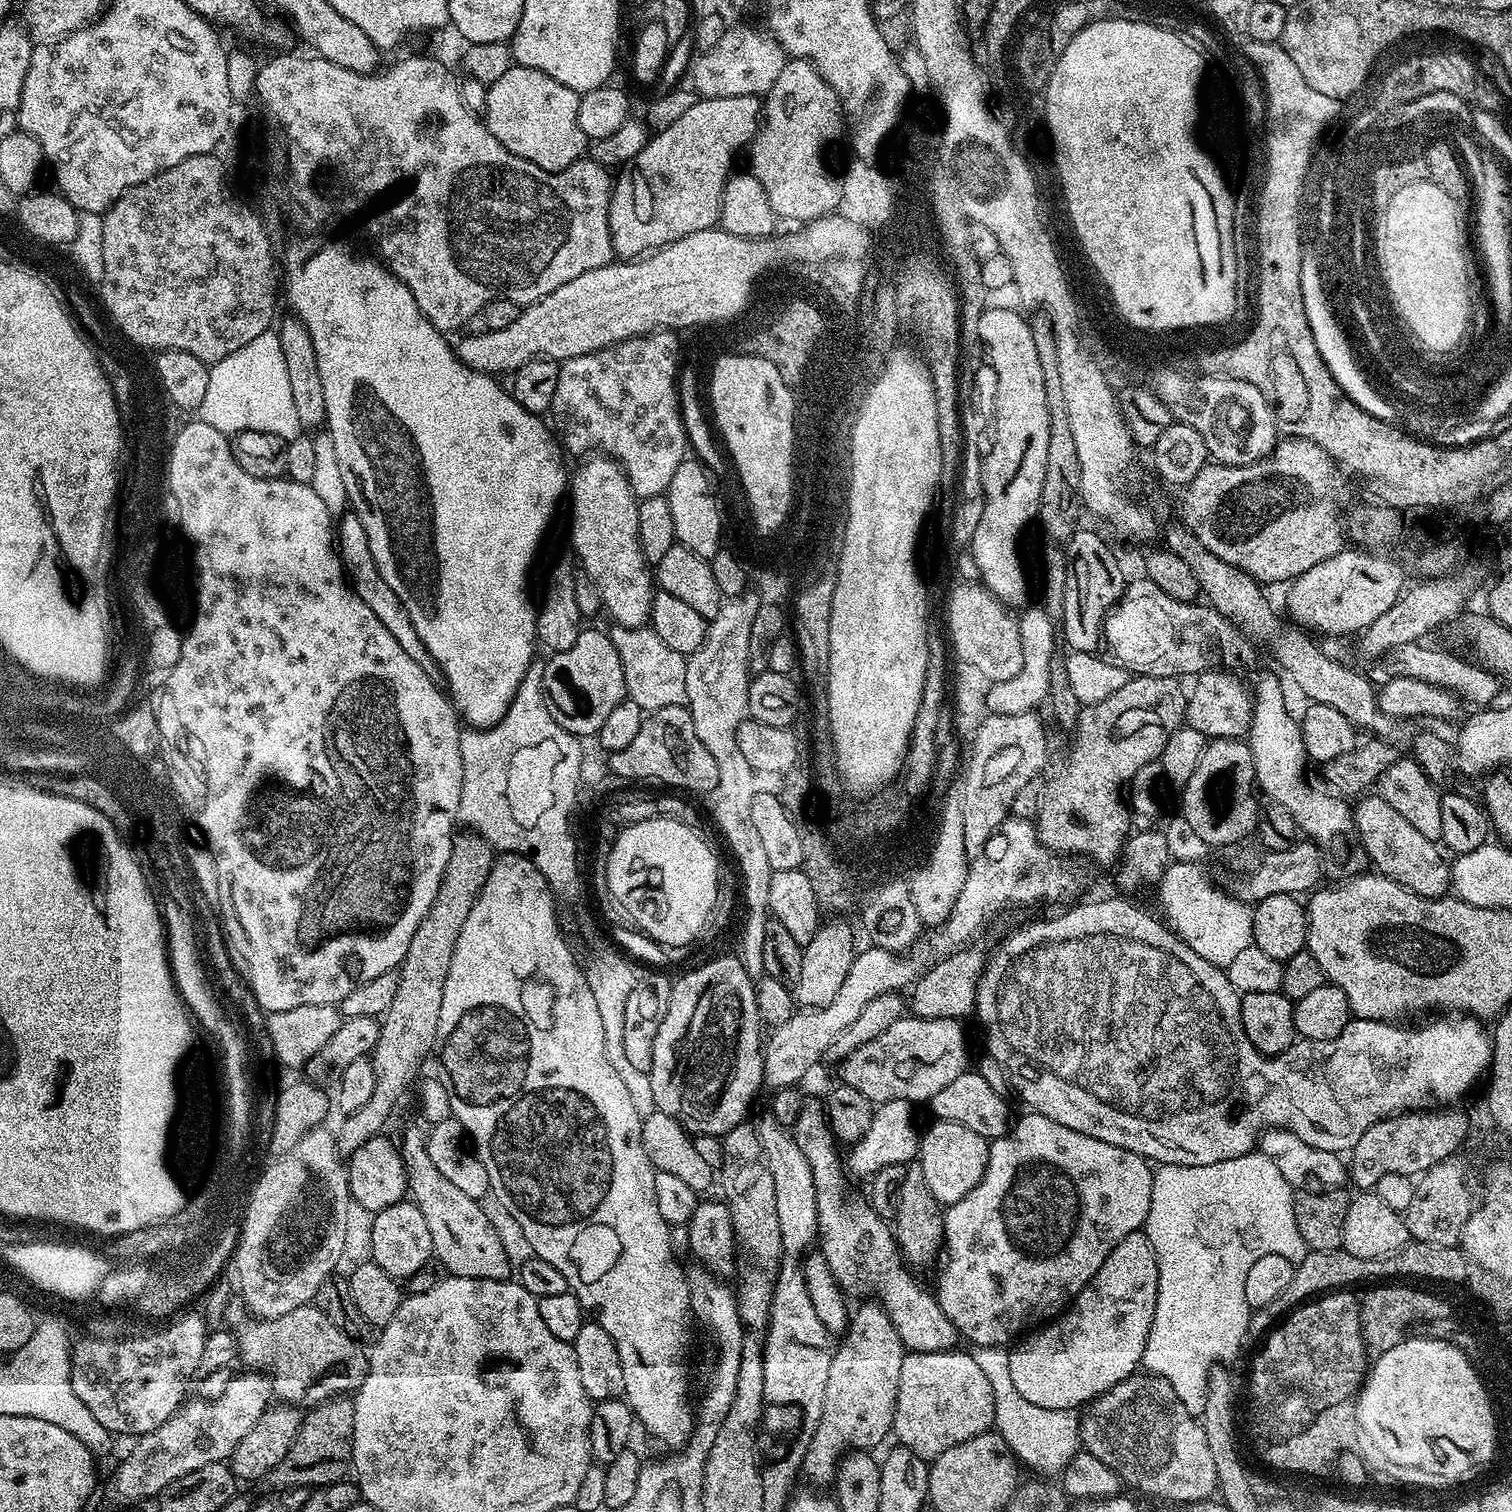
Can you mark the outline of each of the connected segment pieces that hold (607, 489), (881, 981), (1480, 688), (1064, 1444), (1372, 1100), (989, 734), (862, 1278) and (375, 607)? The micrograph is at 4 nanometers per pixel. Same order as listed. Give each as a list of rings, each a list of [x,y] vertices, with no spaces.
[[[596,454],[581,464],[584,465],[576,473],[573,471],[570,476],[573,548],[571,551],[578,557],[579,567],[584,568],[590,574],[590,578],[597,583],[603,607],[616,619],[615,623],[621,628],[643,628],[649,623],[652,614],[654,576],[640,549],[638,498],[632,493],[626,472],[615,460],[603,454]]]
[[[868,946],[865,952],[863,949],[857,955],[850,966],[850,974],[846,974],[846,982],[842,982],[838,994],[834,994],[834,1002],[830,1002],[824,1008],[793,1011],[792,1016],[786,1018],[786,1022],[782,1022],[782,1026],[772,1028],[762,1044],[764,1088],[775,1090],[799,1085],[799,1080],[823,1056],[827,1057],[831,1053],[834,1042],[838,1042],[838,1038],[846,1034],[847,1028],[858,1019],[858,1014],[862,1014],[862,1010],[866,1010],[866,1006],[870,1006],[870,1002],[874,1002],[874,998],[915,985],[930,964],[922,953],[916,951],[900,955],[888,952],[884,948]]]
[[[1428,642],[1394,646],[1386,654],[1375,657],[1371,664],[1372,669],[1367,669],[1366,675],[1376,686],[1390,682],[1394,678],[1418,678],[1418,682],[1430,682],[1430,686],[1438,686],[1442,690],[1454,693],[1456,699],[1465,705],[1491,705],[1488,703],[1499,694],[1500,688],[1502,689],[1501,681],[1493,672],[1474,662],[1464,662],[1460,657],[1443,652],[1440,648],[1431,648]]]
[[[978,1346],[971,1351],[971,1355],[989,1379],[994,1393],[995,1431],[1007,1442],[1023,1465],[1025,1463],[1044,1476],[1063,1473],[1082,1446],[1079,1417],[1073,1411],[1047,1410],[1026,1401],[1018,1389],[1014,1388],[1010,1375],[1009,1351],[1005,1347]]]
[[[1092,900],[1089,904],[1085,902],[1077,903],[1069,912],[1064,912],[1061,916],[1052,916],[1049,920],[1036,920],[1033,924],[1024,924],[1000,949],[996,952],[996,957],[989,959],[984,966],[984,973],[980,976],[980,981],[976,983],[976,1006],[974,1009],[974,1017],[980,1023],[980,1028],[984,1031],[984,1044],[987,1055],[993,1056],[1001,1066],[1008,1072],[1008,1078],[1011,1087],[1016,1088],[1016,1092],[1029,1105],[1027,1106],[1031,1111],[1042,1114],[1046,1118],[1050,1118],[1050,1122],[1058,1122],[1061,1126],[1070,1126],[1070,1130],[1078,1130],[1078,1134],[1086,1134],[1098,1138],[1102,1142],[1110,1142],[1110,1146],[1122,1146],[1126,1150],[1130,1150],[1134,1154],[1144,1157],[1149,1162],[1155,1162],[1157,1165],[1161,1164],[1177,1164],[1178,1166],[1210,1166],[1214,1162],[1226,1162],[1230,1158],[1238,1158],[1244,1156],[1246,1153],[1253,1151],[1257,1147],[1258,1137],[1268,1128],[1286,1128],[1293,1132],[1298,1138],[1302,1138],[1302,1142],[1306,1142],[1310,1146],[1314,1146],[1318,1150],[1326,1150],[1327,1152],[1335,1152],[1337,1154],[1344,1154],[1351,1150],[1355,1143],[1358,1142],[1362,1134],[1369,1130],[1370,1126],[1374,1126],[1380,1120],[1384,1120],[1389,1116],[1397,1116],[1400,1113],[1407,1113],[1410,1109],[1417,1107],[1420,1102],[1424,1102],[1433,1096],[1436,1100],[1441,1100],[1442,1103],[1448,1104],[1451,1100],[1460,1100],[1472,1087],[1476,1084],[1476,1079],[1483,1077],[1487,1073],[1488,1065],[1492,1059],[1492,1041],[1490,1039],[1490,1032],[1487,1027],[1476,1017],[1467,1014],[1440,1014],[1437,1020],[1432,1020],[1428,1024],[1428,1028],[1403,1028],[1400,1022],[1389,1022],[1387,1020],[1358,1020],[1355,1018],[1349,1019],[1346,1030],[1342,1030],[1342,1034],[1338,1034],[1338,1038],[1330,1038],[1329,1040],[1305,1040],[1303,1038],[1297,1039],[1295,1044],[1290,1046],[1290,1050],[1286,1050],[1277,1056],[1264,1056],[1256,1049],[1250,1042],[1250,1038],[1246,1038],[1246,1030],[1242,1030],[1240,1025],[1240,998],[1241,993],[1236,991],[1236,988],[1230,981],[1228,981],[1228,973],[1223,967],[1212,965],[1204,958],[1199,957],[1198,954],[1190,948],[1186,942],[1182,941],[1175,935],[1171,928],[1165,926],[1157,917],[1151,916],[1148,912],[1143,912],[1136,904],[1131,904],[1128,900]]]
[[[1035,711],[1020,714],[988,714],[985,721],[978,726],[975,735],[971,737],[972,754],[968,758],[968,769],[964,772],[964,789],[958,793],[962,806],[964,852],[969,861],[976,860],[978,854],[982,854],[986,842],[990,842],[990,838],[1002,826],[1002,822],[1009,819],[1018,790],[1033,783],[1048,760],[1048,732],[1036,715]]]
[[[809,1095],[805,1099],[802,1114],[798,1114],[794,1135],[798,1148],[802,1154],[806,1154],[814,1174],[820,1223],[818,1248],[824,1253],[837,1284],[849,1297],[878,1298],[888,1311],[908,1352],[934,1353],[955,1349],[959,1345],[957,1342],[960,1342],[960,1335],[954,1322],[946,1318],[935,1295],[931,1291],[923,1292],[919,1282],[898,1259],[898,1245],[889,1221],[880,1217],[865,1197],[863,1200],[860,1196],[852,1196],[848,1189],[849,1173],[842,1156],[840,1160],[842,1148],[828,1125],[826,1104],[821,1097],[819,1100]]]
[[[345,511],[335,521],[334,543],[336,551],[340,553],[340,565],[344,568],[344,575],[348,577],[348,584],[354,590],[354,594],[358,594],[358,598],[362,598],[366,606],[370,606],[370,610],[378,617],[378,622],[382,622],[382,626],[396,630],[394,631],[394,642],[398,642],[398,646],[410,658],[414,658],[414,662],[422,668],[426,675],[431,678],[435,677],[438,672],[436,663],[432,661],[432,656],[426,650],[426,646],[422,646],[402,602],[398,602],[398,594],[394,594],[390,586],[386,586],[382,574],[378,574],[378,566],[374,566],[374,554],[370,554],[370,544],[366,542],[366,528],[362,526],[362,520],[358,518],[356,512]]]

